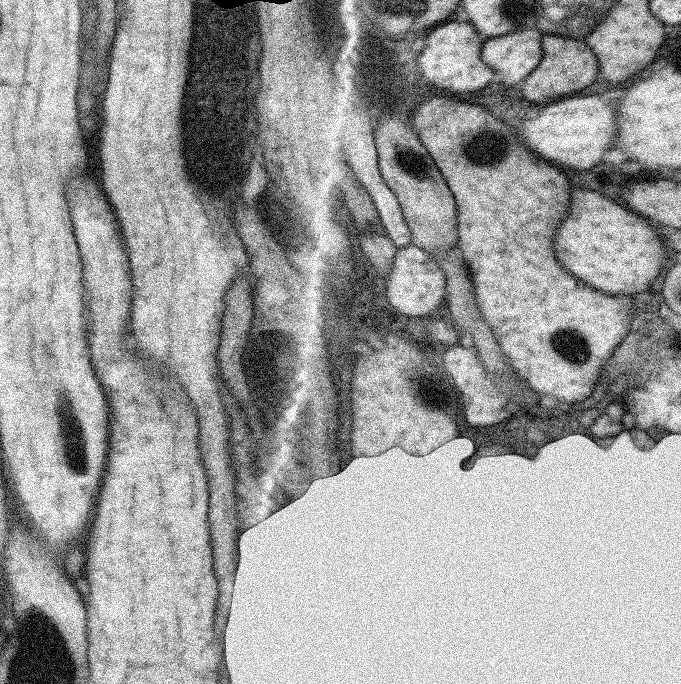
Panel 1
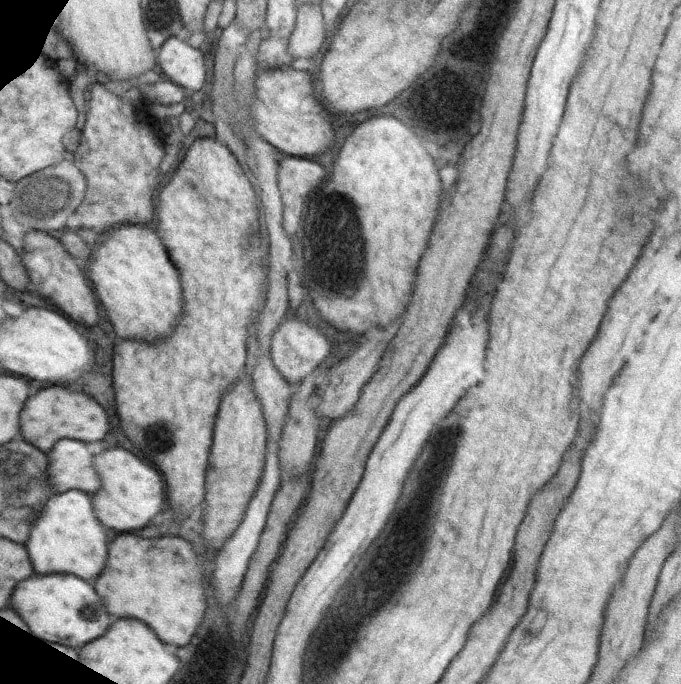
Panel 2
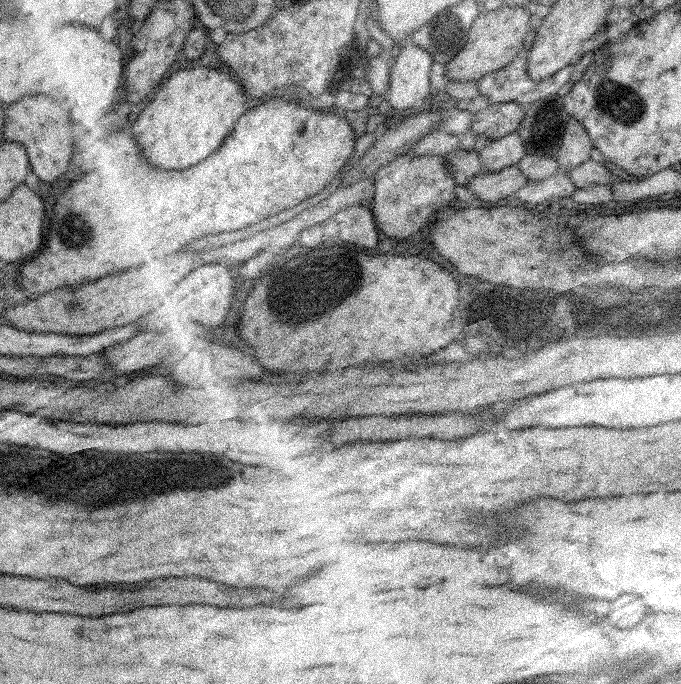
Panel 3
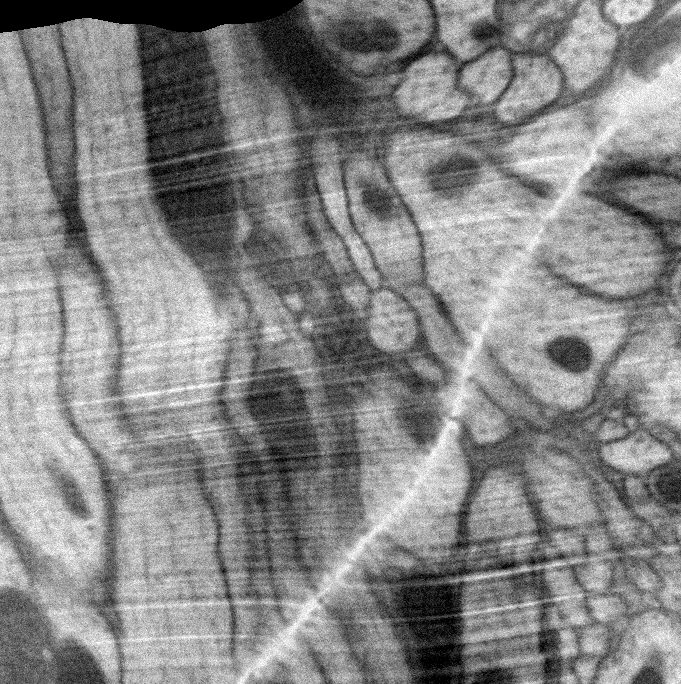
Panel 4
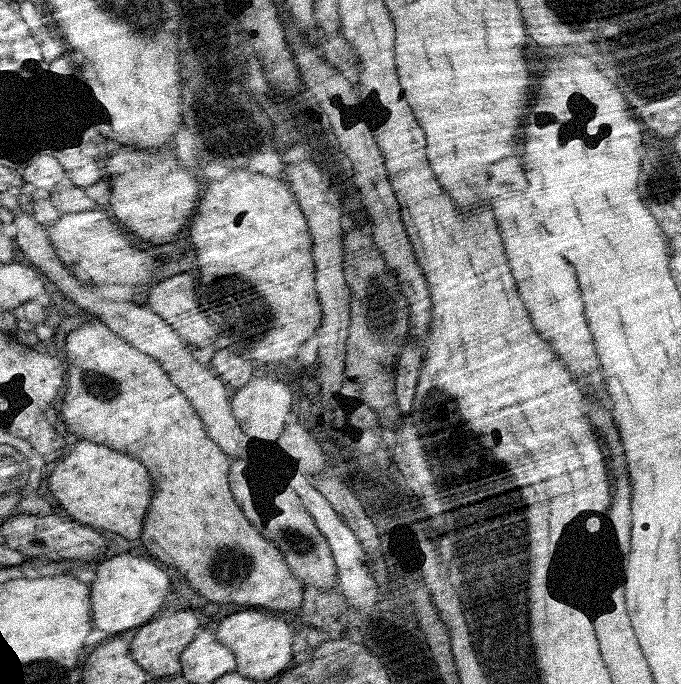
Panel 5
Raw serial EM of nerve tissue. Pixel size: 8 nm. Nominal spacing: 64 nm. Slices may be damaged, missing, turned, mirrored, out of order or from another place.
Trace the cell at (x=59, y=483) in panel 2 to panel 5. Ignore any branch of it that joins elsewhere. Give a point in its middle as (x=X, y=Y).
(x=204, y=659)

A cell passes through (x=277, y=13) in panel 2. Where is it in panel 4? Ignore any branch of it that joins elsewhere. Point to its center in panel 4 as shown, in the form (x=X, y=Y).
(x=594, y=575)

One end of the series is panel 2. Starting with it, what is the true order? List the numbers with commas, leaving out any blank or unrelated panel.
2, 3, 5, 4, 1

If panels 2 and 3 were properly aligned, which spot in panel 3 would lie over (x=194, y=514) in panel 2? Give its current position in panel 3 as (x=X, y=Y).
(x=20, y=292)

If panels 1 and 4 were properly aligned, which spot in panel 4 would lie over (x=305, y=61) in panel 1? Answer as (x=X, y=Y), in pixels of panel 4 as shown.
(x=261, y=88)

